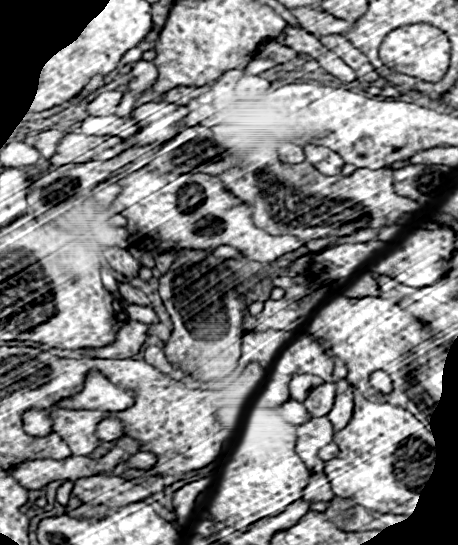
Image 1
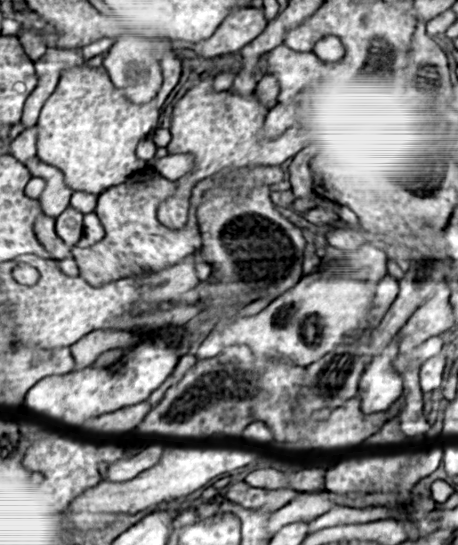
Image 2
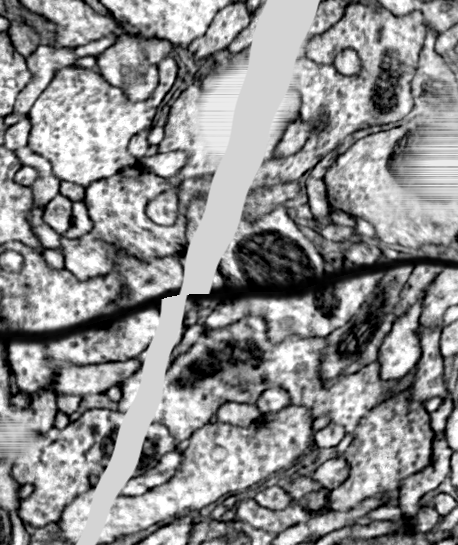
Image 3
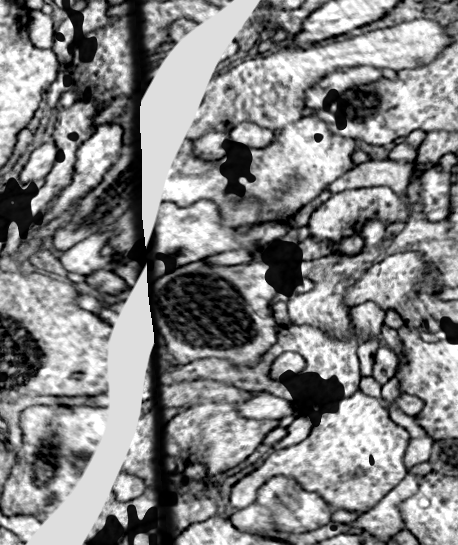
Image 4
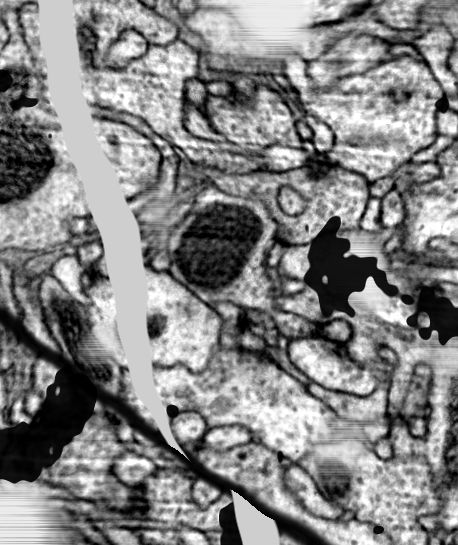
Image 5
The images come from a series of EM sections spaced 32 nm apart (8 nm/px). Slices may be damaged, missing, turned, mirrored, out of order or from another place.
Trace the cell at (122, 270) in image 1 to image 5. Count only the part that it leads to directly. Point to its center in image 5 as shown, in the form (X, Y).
(88, 256)

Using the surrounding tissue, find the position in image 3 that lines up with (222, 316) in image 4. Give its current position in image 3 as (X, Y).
(259, 270)

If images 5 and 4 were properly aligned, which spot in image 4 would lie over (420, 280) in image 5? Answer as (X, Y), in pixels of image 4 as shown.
(418, 300)

